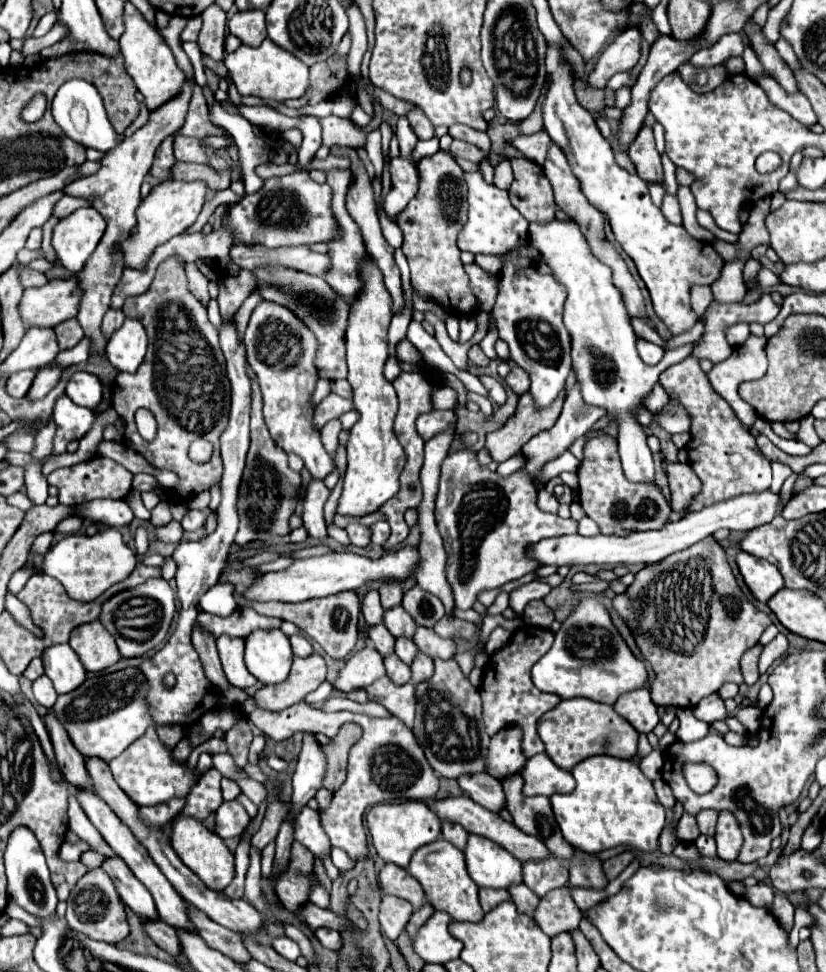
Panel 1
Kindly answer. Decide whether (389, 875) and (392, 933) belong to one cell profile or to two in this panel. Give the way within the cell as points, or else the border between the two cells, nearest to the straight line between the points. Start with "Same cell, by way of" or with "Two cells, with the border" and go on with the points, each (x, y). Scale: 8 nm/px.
Two cells, with the border (383, 895), (404, 898), (415, 909)

